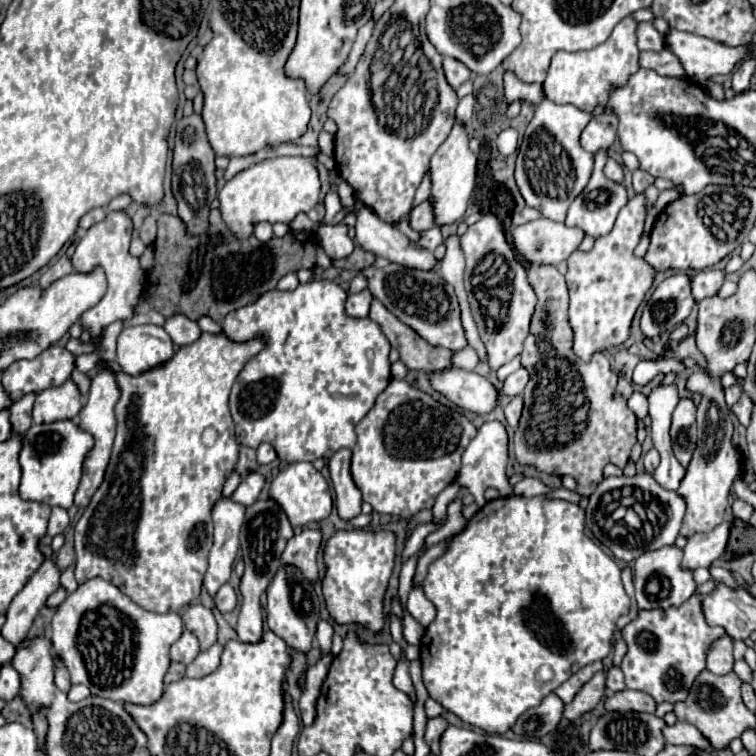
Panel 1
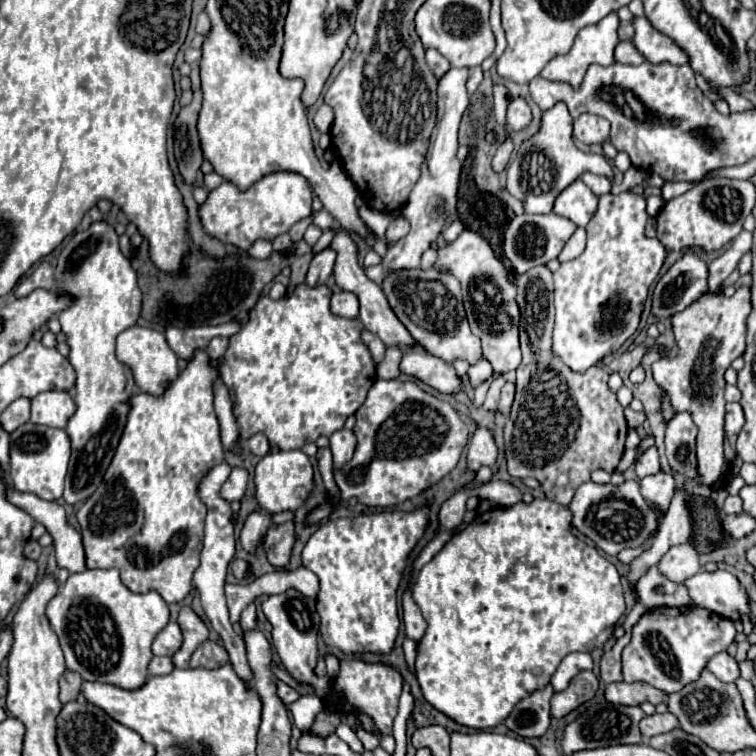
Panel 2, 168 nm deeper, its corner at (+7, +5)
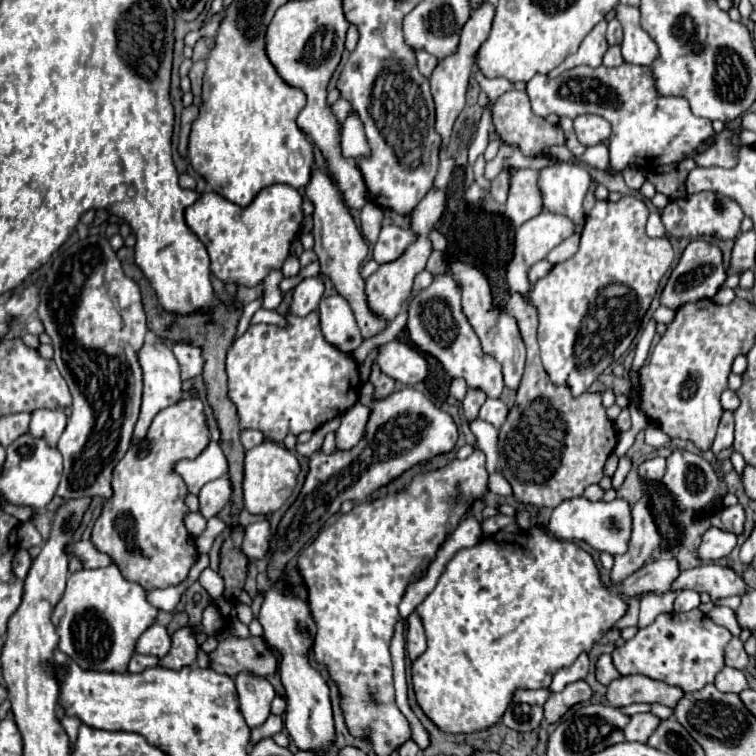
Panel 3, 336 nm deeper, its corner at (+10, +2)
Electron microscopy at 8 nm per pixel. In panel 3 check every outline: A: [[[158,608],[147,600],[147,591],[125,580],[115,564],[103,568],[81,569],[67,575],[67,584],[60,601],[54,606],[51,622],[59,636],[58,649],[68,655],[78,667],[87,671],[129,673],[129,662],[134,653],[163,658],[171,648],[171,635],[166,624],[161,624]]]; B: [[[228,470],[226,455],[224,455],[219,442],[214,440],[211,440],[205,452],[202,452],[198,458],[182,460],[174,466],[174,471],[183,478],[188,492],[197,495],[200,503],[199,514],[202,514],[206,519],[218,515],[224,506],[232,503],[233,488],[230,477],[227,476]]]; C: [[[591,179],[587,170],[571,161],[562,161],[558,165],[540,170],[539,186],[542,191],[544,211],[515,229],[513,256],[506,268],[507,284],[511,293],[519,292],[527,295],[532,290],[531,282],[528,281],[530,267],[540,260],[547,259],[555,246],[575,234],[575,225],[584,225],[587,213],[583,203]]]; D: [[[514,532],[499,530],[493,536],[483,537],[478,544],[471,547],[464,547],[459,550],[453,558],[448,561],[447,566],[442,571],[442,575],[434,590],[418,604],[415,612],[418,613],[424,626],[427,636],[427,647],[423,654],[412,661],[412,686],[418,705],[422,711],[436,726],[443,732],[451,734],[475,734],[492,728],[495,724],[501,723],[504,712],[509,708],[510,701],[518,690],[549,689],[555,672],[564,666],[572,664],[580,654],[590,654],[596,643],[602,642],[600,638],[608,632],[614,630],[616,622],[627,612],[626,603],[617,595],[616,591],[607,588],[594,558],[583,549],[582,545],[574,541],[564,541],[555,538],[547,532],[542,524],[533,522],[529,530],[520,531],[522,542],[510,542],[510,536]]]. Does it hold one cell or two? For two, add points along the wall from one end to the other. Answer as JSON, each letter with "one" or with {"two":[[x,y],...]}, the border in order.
{"A":{"two":[[159,621],[155,622],[137,640],[135,643],[136,652]]},"B":{"two":[[226,475],[221,475],[208,481],[199,490],[197,495]]},"C":{"two":[[544,210],[565,215],[574,225]]},"D":"one"}

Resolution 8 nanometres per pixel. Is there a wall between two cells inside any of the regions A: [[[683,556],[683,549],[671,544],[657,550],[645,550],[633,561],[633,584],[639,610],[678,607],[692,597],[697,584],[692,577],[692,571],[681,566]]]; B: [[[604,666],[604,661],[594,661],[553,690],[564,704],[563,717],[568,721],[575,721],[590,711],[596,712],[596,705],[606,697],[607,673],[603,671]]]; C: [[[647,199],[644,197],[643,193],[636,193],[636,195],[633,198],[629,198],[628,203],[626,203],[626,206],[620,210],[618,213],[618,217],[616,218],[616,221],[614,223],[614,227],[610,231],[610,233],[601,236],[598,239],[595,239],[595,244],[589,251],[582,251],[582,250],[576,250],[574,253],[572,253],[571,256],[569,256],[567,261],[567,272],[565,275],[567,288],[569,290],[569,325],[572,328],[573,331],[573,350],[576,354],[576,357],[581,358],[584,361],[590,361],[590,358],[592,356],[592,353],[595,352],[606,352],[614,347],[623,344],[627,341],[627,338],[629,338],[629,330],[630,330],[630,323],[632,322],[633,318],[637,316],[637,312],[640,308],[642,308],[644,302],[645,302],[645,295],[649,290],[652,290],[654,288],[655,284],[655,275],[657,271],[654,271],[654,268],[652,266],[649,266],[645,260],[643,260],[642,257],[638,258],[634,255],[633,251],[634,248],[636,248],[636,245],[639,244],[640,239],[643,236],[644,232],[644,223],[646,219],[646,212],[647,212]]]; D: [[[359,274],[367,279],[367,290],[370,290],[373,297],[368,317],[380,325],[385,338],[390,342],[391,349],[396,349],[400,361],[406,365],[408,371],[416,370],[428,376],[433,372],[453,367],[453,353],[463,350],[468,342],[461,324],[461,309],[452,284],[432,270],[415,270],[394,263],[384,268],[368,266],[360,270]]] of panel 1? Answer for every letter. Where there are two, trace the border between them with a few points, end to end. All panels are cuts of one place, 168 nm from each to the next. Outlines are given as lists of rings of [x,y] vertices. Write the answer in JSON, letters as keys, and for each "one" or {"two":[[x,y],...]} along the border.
{"A":"one","B":{"two":[[602,671],[599,670],[564,705]]},"C":"one","D":{"two":[[373,298],[376,297],[400,320],[409,325],[429,343],[447,348],[452,353]]}}

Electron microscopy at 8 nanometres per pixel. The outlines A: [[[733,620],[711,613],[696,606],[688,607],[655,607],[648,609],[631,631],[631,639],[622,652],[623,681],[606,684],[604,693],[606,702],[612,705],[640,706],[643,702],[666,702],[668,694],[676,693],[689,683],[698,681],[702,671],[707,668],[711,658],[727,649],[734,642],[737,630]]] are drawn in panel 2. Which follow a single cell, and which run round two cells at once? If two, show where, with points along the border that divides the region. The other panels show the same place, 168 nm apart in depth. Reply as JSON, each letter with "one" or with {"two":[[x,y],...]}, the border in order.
{"A":{"two":[[623,681],[635,682],[642,680],[668,693]]}}

